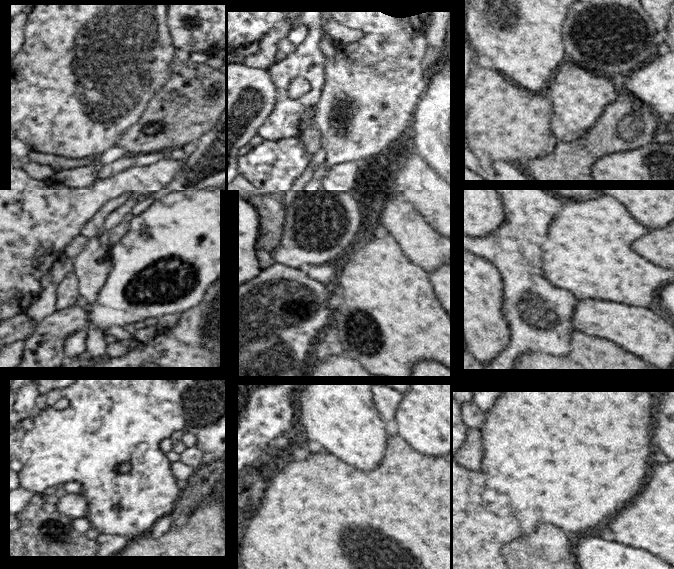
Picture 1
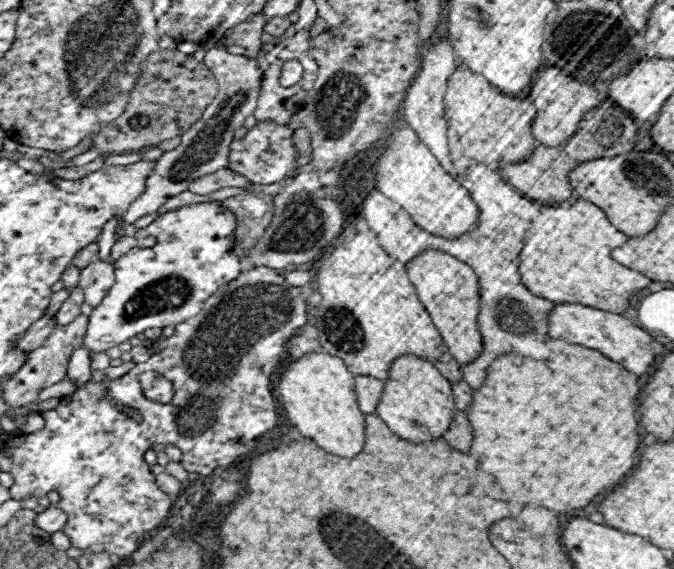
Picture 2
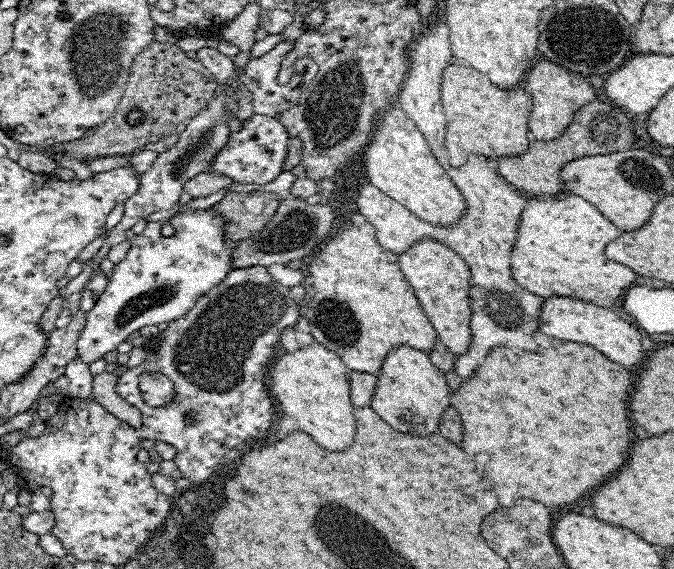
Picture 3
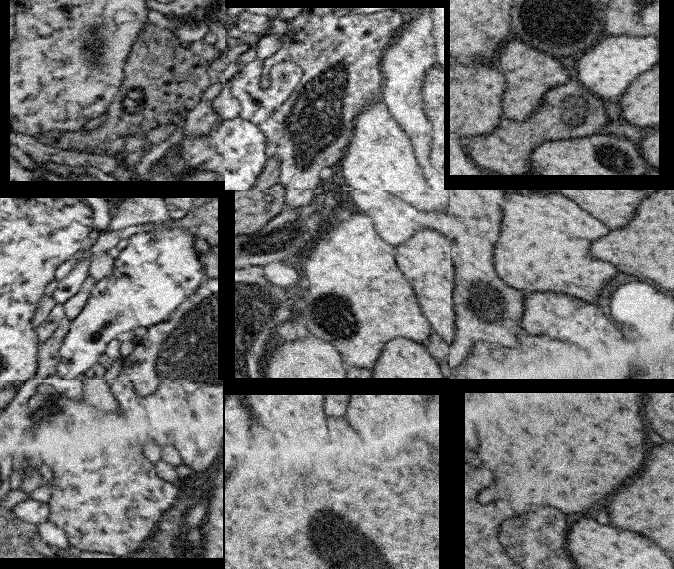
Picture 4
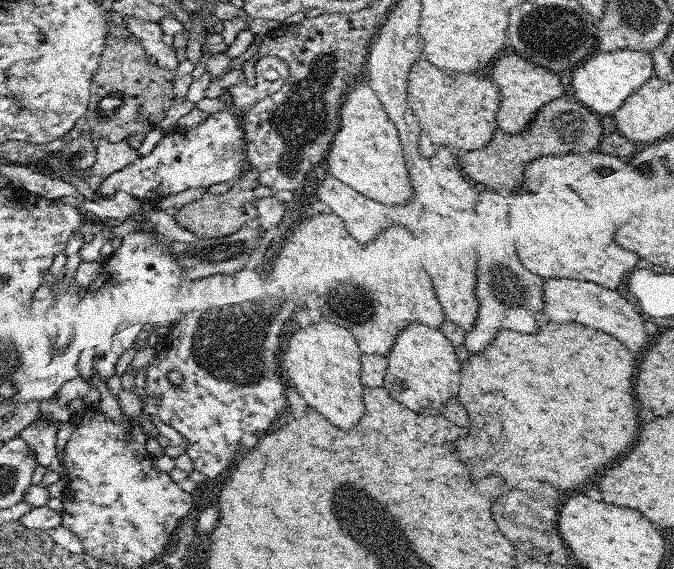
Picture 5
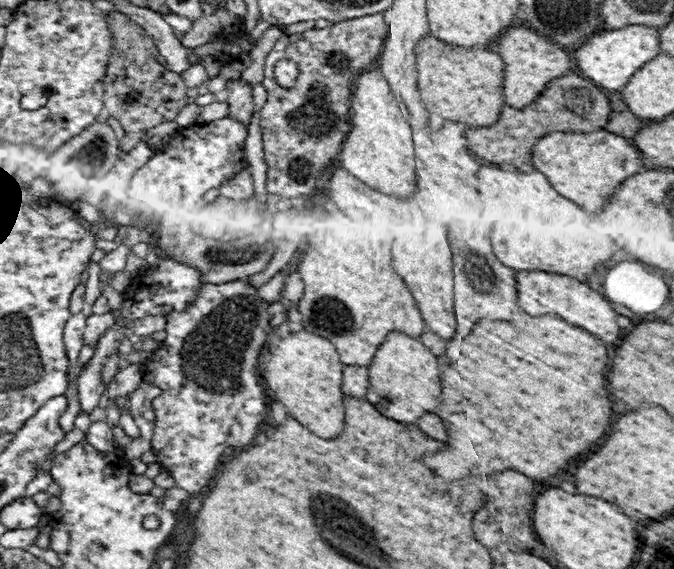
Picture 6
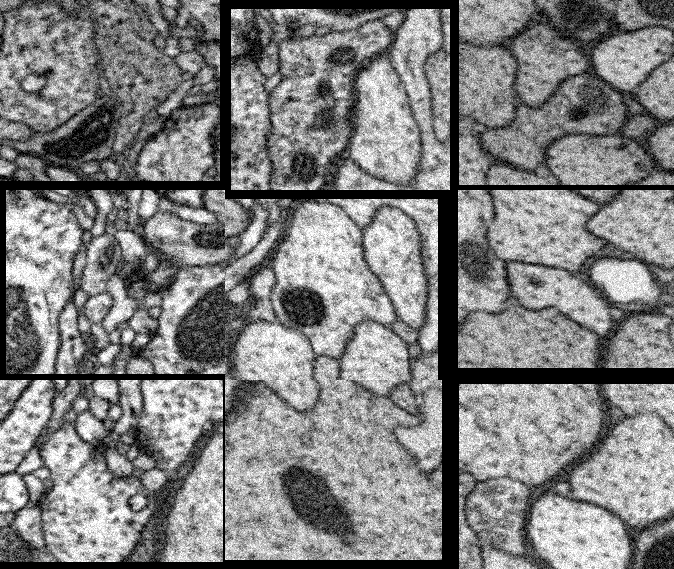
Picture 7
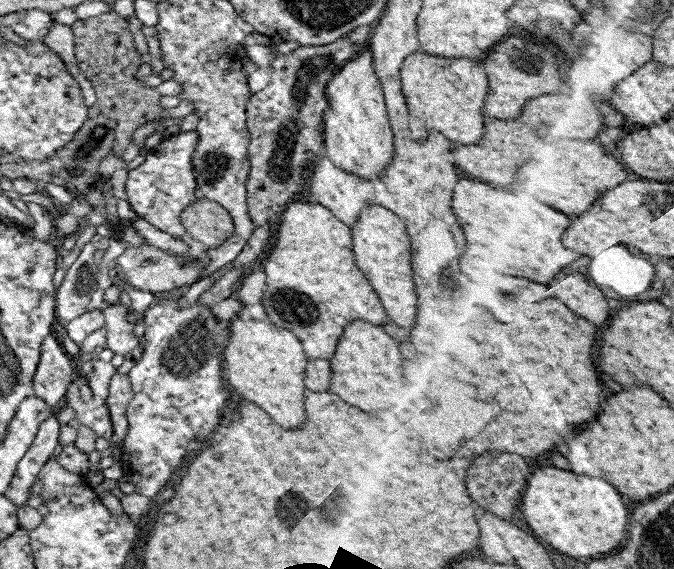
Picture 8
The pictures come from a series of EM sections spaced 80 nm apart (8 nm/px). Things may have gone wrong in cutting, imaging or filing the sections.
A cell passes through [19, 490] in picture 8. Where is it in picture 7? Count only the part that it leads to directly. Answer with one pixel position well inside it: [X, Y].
[64, 402]

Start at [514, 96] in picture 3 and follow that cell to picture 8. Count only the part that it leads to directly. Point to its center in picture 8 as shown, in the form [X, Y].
[444, 95]

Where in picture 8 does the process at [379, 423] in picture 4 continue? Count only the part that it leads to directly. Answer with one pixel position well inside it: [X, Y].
[364, 372]

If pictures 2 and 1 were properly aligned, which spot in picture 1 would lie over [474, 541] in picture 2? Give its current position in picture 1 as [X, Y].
[477, 553]

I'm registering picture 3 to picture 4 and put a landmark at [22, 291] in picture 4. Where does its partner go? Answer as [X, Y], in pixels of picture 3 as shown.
[37, 282]

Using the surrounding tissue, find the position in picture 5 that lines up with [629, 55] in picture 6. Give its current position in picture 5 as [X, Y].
[616, 73]

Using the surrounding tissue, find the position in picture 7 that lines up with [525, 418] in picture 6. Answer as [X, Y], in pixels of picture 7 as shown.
[528, 431]

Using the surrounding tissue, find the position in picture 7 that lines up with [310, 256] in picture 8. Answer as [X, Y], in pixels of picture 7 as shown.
[313, 248]

